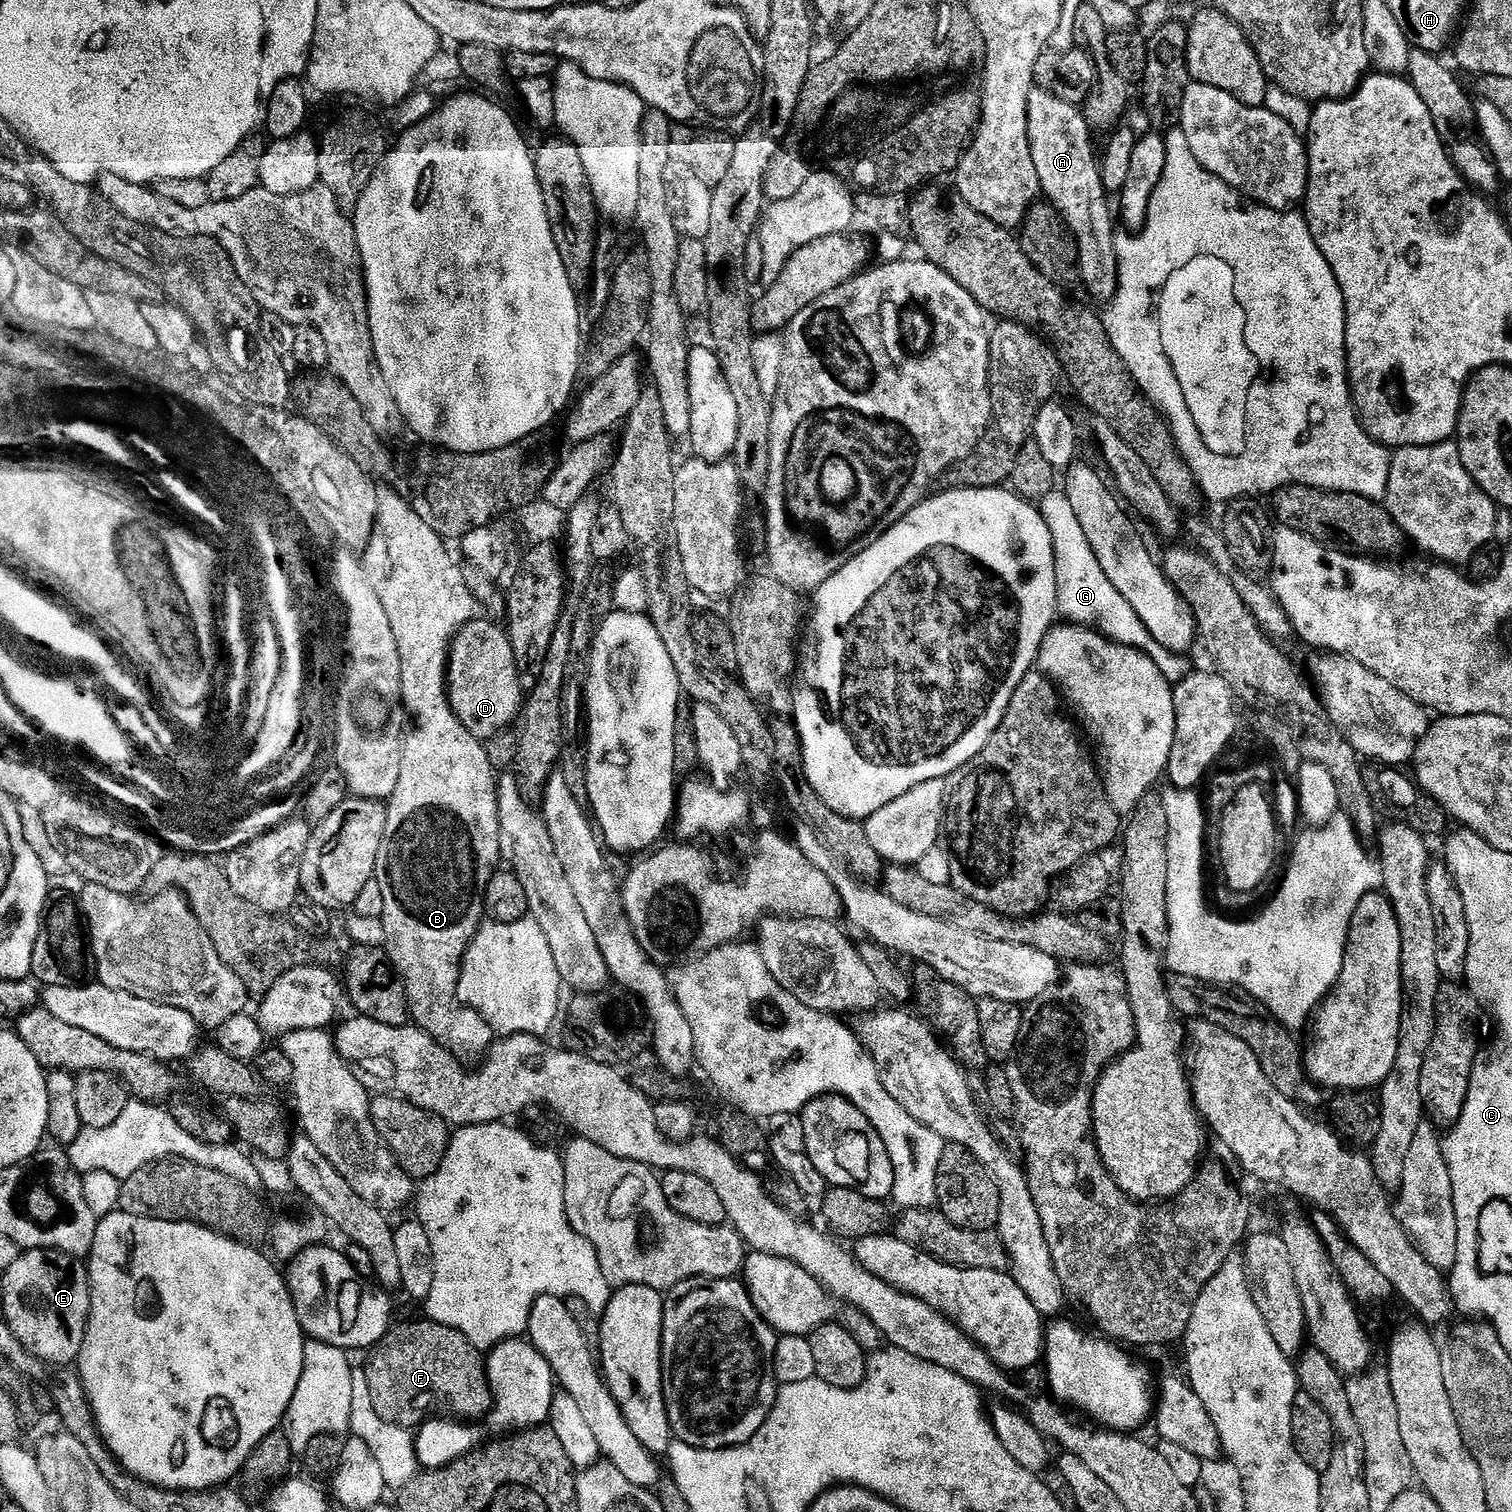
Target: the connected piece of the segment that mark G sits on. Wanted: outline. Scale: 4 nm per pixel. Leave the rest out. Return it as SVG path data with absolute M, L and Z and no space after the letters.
M1055 490L1047 494L1038 502L1038 507L1046 526L1050 530L1050 538L1054 546L1054 570L1056 571L1056 607L1059 615L1071 625L1079 625L1091 628L1100 635L1112 640L1115 644L1122 644L1125 648L1139 648L1144 655L1149 656L1158 667L1160 672L1167 678L1169 684L1175 686L1180 680L1186 678L1190 673L1188 666L1188 656L1167 651L1162 645L1154 642L1152 636L1142 626L1138 614L1134 614L1134 606L1114 590L1110 578L1106 578L1106 573L1102 571L1102 566L1098 563L1098 558L1094 558L1094 550L1090 550L1090 542L1086 542L1086 533L1070 506L1070 498L1064 496L1063 491Z

